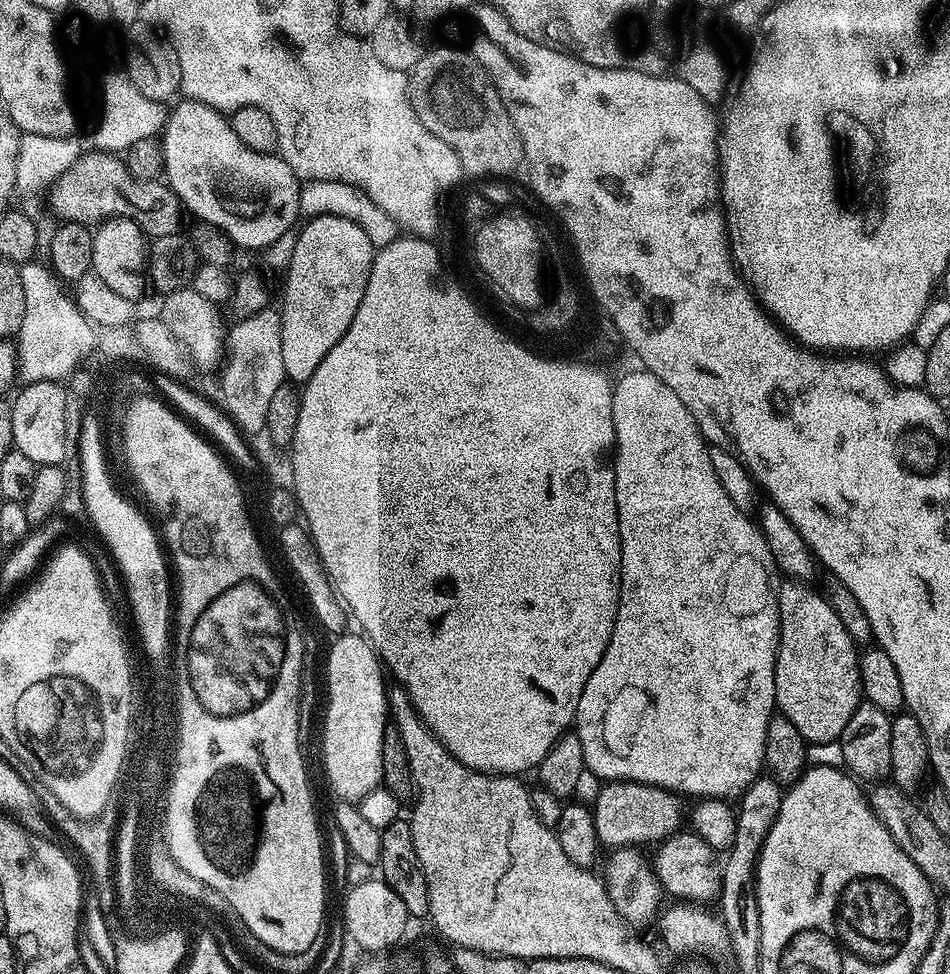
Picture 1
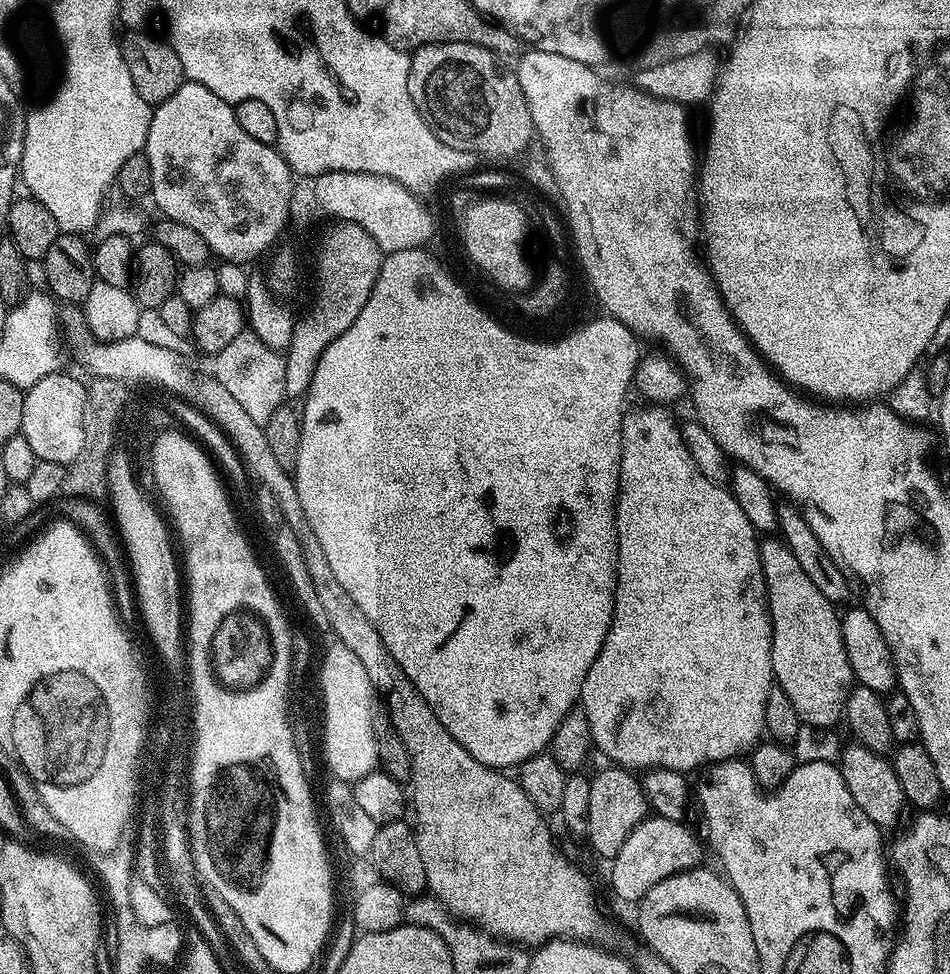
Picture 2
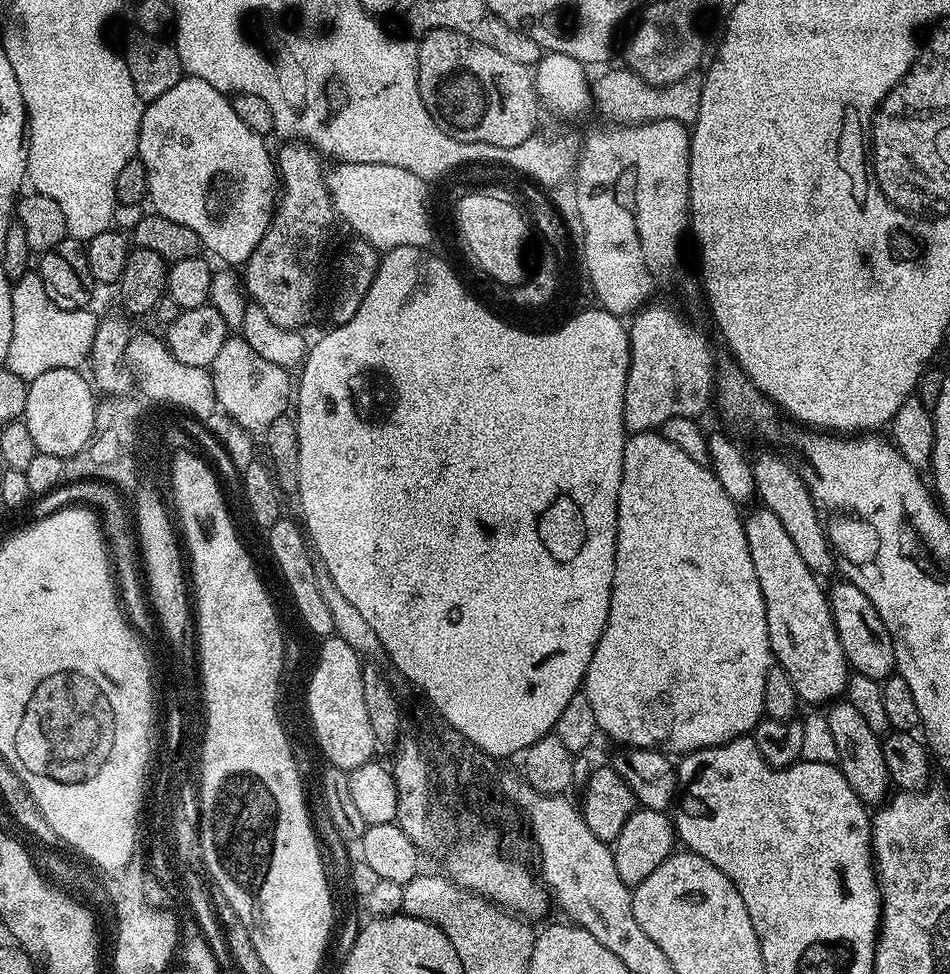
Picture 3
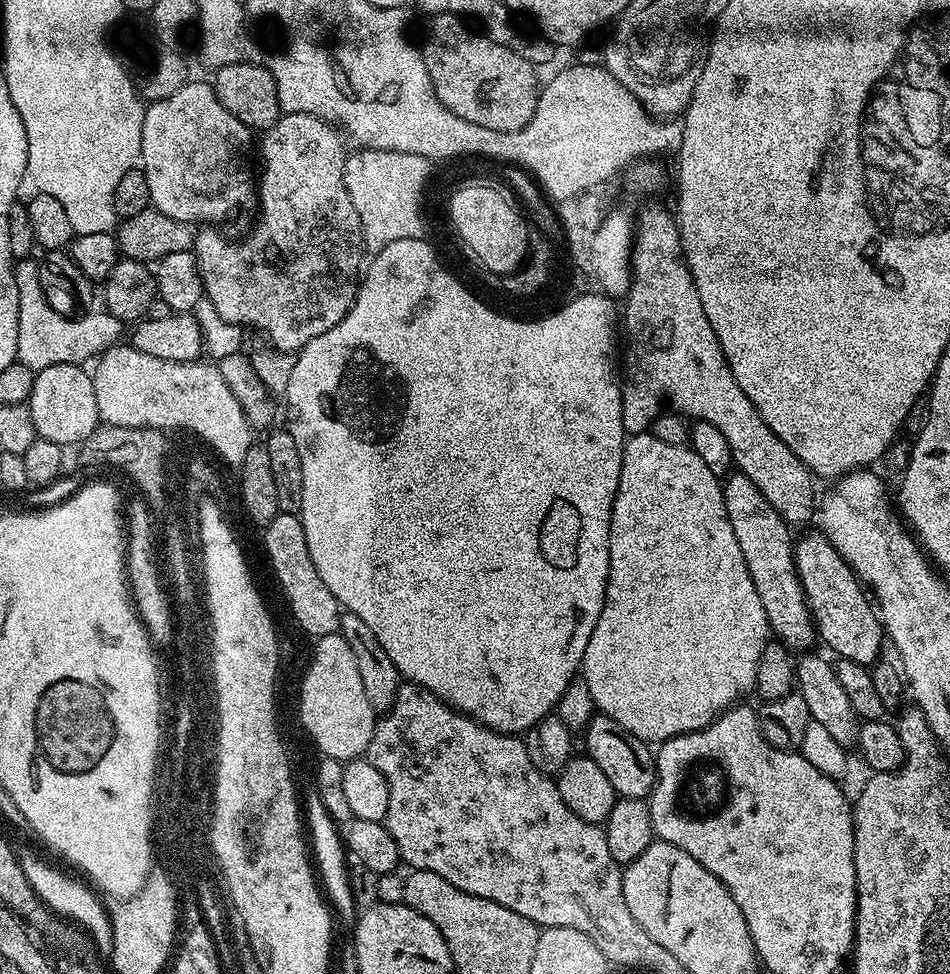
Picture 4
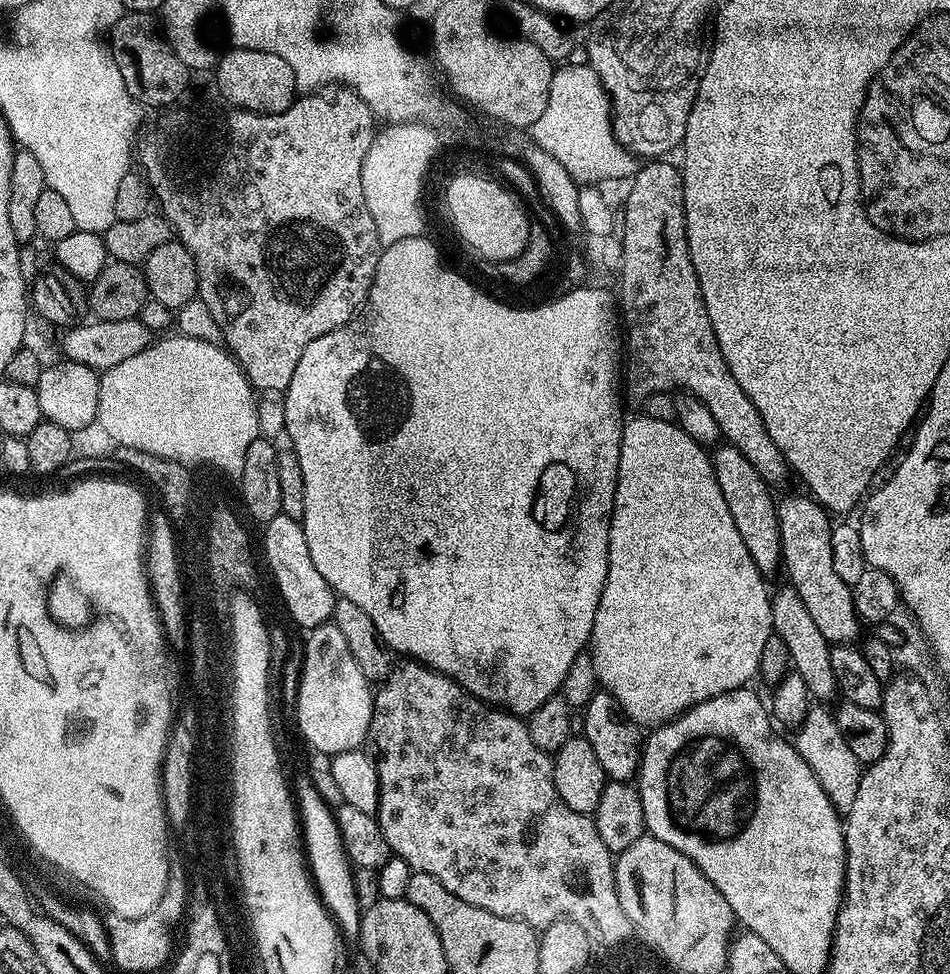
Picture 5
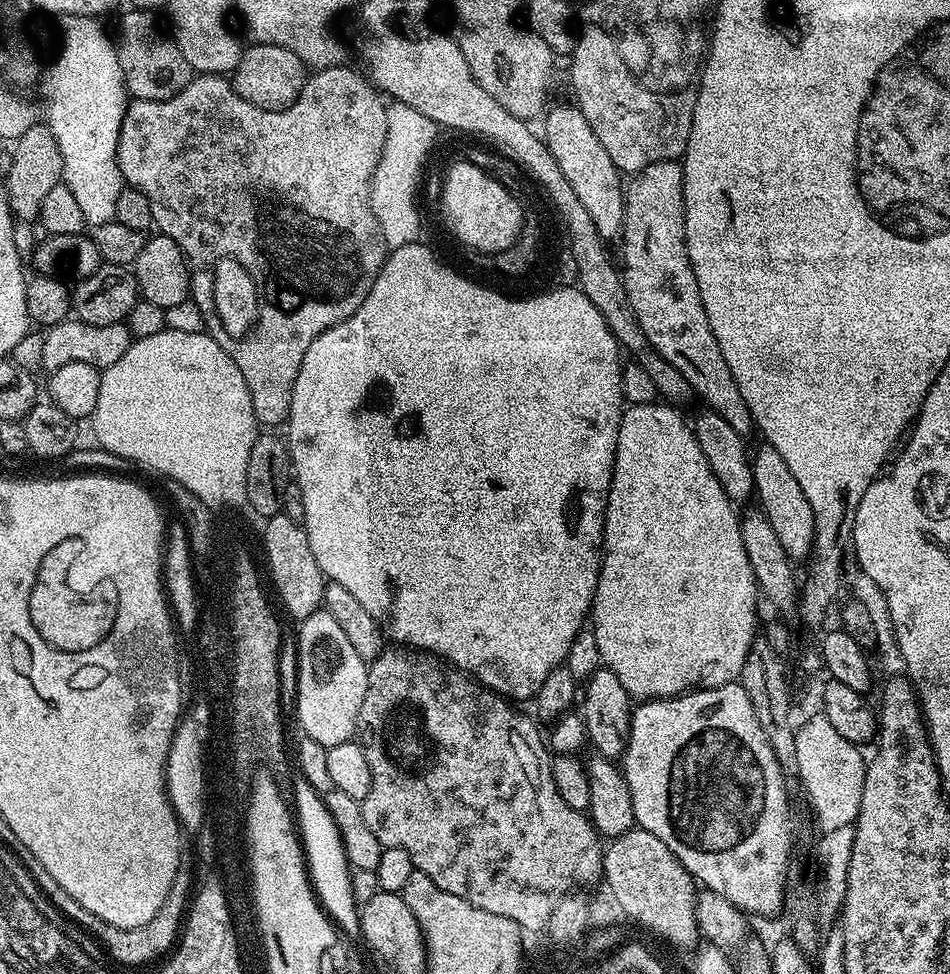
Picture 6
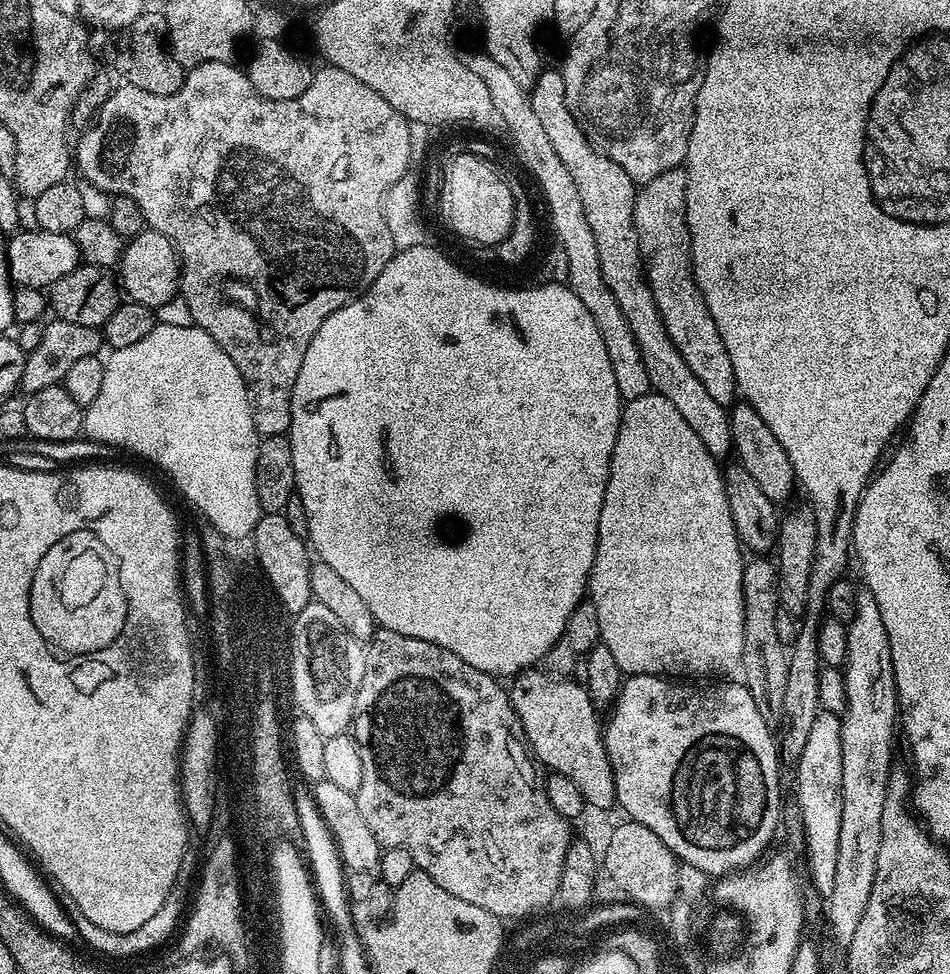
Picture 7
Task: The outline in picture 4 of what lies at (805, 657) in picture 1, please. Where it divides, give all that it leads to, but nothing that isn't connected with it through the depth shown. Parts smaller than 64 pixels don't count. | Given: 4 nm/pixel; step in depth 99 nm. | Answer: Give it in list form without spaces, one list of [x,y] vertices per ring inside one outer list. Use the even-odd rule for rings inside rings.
[[[733,471],[723,481],[723,486],[726,514],[730,518],[730,526],[734,526],[734,538],[738,538],[738,546],[742,546],[742,558],[746,558],[746,570],[750,570],[754,590],[758,590],[758,598],[762,598],[771,635],[787,644],[789,649],[811,649],[808,647],[812,643],[815,645],[818,637],[812,612],[804,600],[802,582],[796,573],[793,529],[778,514],[778,510],[766,502],[762,490],[758,490],[746,474]]]

